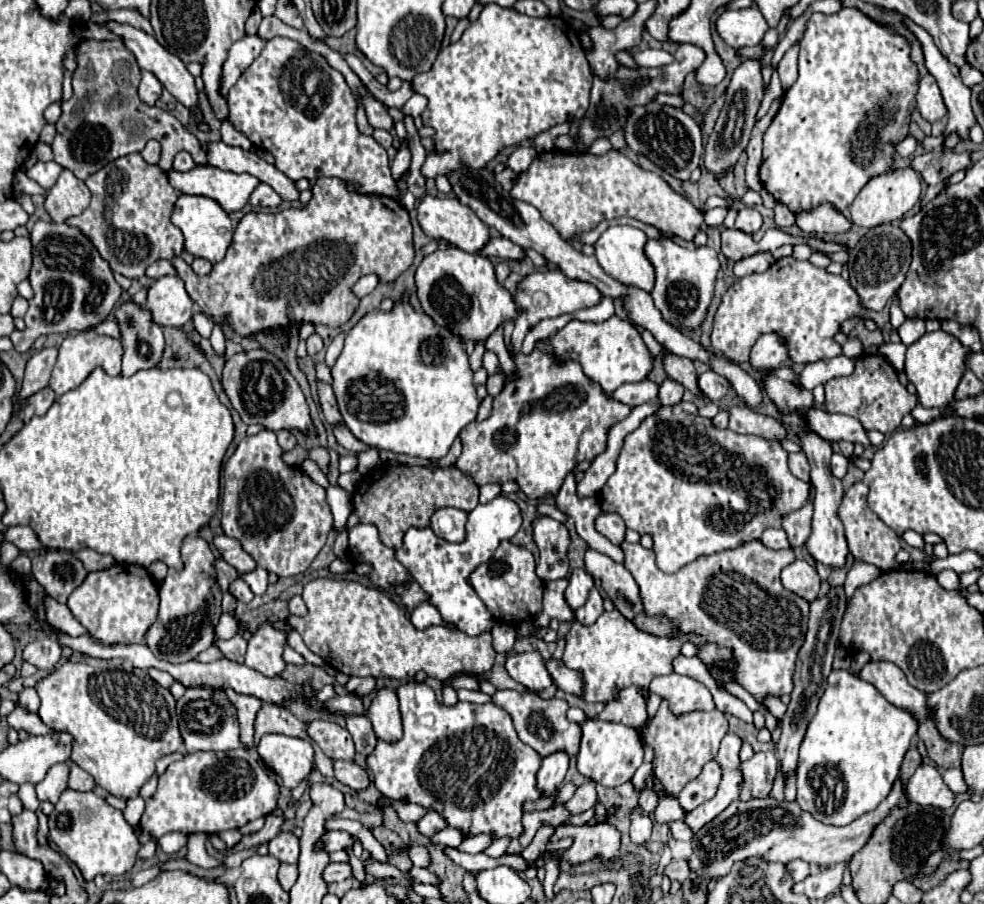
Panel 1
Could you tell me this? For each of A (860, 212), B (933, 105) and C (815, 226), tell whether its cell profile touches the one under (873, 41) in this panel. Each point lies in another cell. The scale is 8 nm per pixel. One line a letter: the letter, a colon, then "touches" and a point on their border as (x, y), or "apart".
A: touches (868, 182)
B: touches (917, 92)
C: touches (818, 207)

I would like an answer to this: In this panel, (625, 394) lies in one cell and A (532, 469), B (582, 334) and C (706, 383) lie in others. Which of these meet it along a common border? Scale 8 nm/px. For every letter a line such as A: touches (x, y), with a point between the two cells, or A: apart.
A: touches (618, 401)
B: touches (627, 383)
C: apart

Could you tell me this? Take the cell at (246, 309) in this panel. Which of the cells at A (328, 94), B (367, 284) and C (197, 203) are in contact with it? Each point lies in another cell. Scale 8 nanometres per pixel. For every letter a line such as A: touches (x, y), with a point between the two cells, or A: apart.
A: touches (352, 191)
B: touches (358, 280)
C: touches (227, 248)

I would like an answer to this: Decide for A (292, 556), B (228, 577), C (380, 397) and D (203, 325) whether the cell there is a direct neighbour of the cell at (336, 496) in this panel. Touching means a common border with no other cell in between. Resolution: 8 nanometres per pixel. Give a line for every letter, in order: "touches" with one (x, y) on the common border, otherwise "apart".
A: touches (329, 507)
B: apart
C: apart
D: apart

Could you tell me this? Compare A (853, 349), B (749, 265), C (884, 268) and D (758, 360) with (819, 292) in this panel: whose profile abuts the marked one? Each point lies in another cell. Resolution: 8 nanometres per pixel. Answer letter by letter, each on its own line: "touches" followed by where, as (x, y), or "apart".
A: touches (837, 342)
B: touches (757, 272)
C: touches (856, 294)
D: touches (771, 332)

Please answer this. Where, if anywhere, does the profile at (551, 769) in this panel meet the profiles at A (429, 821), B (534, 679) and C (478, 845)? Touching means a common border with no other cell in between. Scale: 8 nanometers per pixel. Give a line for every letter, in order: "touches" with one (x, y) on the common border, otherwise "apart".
A: apart
B: apart
C: apart

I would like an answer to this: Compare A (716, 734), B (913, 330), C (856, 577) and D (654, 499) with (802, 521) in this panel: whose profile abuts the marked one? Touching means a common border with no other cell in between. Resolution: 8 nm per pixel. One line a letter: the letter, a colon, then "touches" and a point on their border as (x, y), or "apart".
A: apart
B: apart
C: apart
D: touches (795, 510)

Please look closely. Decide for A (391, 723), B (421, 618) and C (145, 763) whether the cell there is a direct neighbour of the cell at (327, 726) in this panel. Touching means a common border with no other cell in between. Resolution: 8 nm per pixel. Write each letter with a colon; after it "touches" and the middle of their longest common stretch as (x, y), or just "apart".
A: apart
B: apart
C: apart

